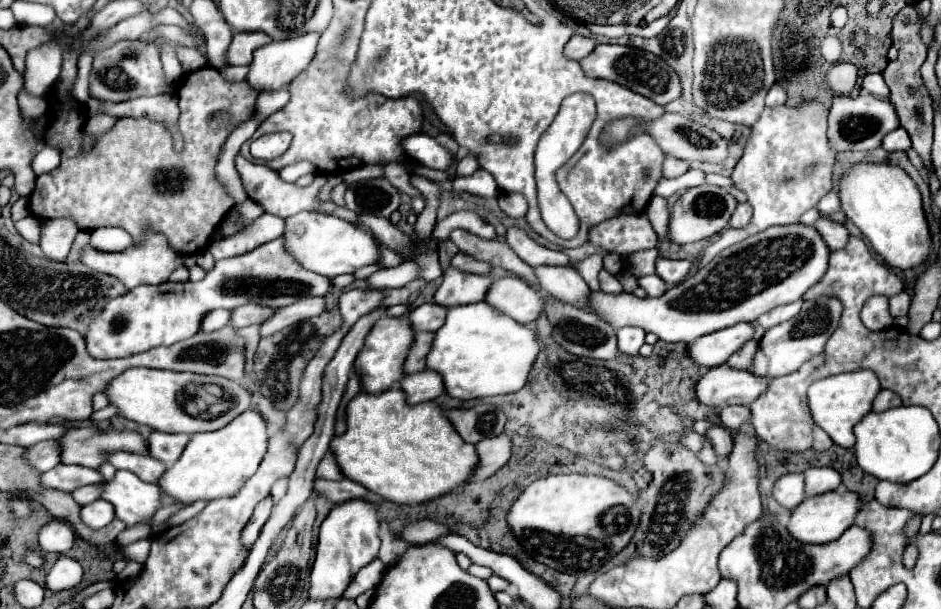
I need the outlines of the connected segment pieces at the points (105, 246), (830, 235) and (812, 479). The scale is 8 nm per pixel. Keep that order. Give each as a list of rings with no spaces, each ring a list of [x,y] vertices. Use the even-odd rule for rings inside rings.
[[[99,228],[91,232],[89,246],[99,252],[123,252],[131,242],[131,236],[123,228]]]
[[[819,218],[819,220],[815,222],[815,228],[817,228],[817,232],[823,236],[823,240],[827,242],[827,246],[829,246],[831,250],[843,248],[843,246],[847,244],[849,236],[851,236],[851,232],[847,230],[845,224],[833,222],[833,220],[829,220],[829,218]]]
[[[809,468],[805,472],[805,494],[807,496],[833,492],[839,486],[841,486],[841,474],[833,468]]]

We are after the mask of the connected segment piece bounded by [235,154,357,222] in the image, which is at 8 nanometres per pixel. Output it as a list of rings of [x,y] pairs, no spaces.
[[[241,154],[237,156],[235,164],[237,164],[237,172],[239,172],[241,180],[243,180],[243,188],[245,188],[247,196],[253,198],[253,200],[257,200],[269,214],[275,214],[275,216],[281,216],[281,218],[289,218],[289,216],[297,214],[297,212],[303,212],[303,210],[321,210],[321,212],[335,214],[335,216],[339,216],[339,218],[357,222],[357,214],[355,214],[355,212],[351,212],[351,210],[347,210],[347,208],[339,208],[339,206],[335,206],[333,202],[321,204],[321,202],[315,198],[315,196],[317,196],[317,190],[327,182],[325,176],[317,176],[315,182],[313,182],[311,186],[307,186],[307,188],[299,188],[297,184],[285,182],[285,180],[279,176],[279,172],[275,172],[275,170],[271,170],[271,168],[267,168],[267,166],[253,164],[253,162],[245,160]]]

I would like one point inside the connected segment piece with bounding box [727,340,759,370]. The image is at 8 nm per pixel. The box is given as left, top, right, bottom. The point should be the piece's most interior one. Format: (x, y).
(742, 358)

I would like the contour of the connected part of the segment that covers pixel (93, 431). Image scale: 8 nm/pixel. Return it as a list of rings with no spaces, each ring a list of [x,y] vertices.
[[[97,426],[71,428],[63,438],[63,464],[81,464],[99,468],[107,464],[111,452],[131,452],[139,456],[151,456],[147,440],[133,430],[101,430]]]

